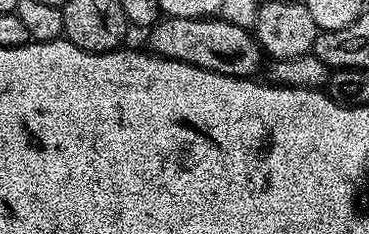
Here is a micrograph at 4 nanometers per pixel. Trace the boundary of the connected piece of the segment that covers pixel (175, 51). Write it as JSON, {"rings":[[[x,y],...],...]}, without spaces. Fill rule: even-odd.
{"rings":[[[222,16],[210,18],[164,17],[150,27],[149,34],[151,34],[150,53],[238,78],[258,75],[259,65],[262,64],[263,58],[265,59],[265,51],[254,33],[248,27],[233,24]]]}

